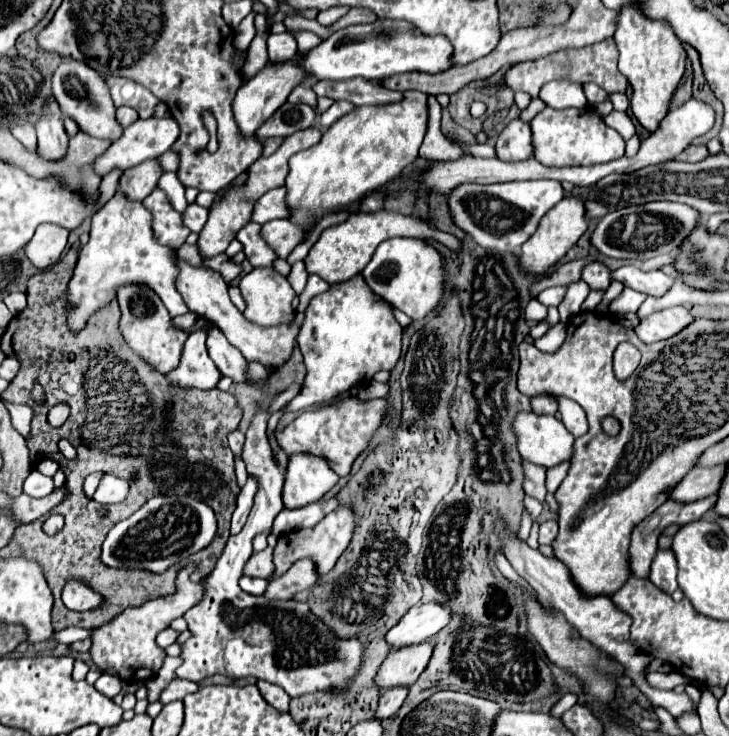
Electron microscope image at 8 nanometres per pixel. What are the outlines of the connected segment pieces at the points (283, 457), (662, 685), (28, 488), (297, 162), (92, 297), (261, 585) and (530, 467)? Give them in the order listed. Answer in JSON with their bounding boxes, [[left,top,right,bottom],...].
[[269,430,288,470],[646,671,691,690],[23,470,53,498],[285,90,427,234],[67,192,187,334],[239,576,267,596],[521,460,545,502]]

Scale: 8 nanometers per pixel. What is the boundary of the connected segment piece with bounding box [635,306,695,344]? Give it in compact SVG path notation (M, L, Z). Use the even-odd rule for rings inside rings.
M673 306L641 320L635 326L635 332L645 344L653 344L679 334L679 330L689 326L693 320L695 318L689 314L689 310L685 310L683 306Z

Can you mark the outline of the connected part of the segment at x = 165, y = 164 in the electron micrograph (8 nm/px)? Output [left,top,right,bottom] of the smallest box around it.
[158,150,179,171]

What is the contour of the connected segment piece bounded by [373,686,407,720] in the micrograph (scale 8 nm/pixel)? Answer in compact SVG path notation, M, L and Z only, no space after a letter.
M391 688L391 690L385 690L379 698L379 706L375 710L375 716L373 718L379 718L379 720L385 720L385 718L391 718L403 704L407 696L407 688Z

